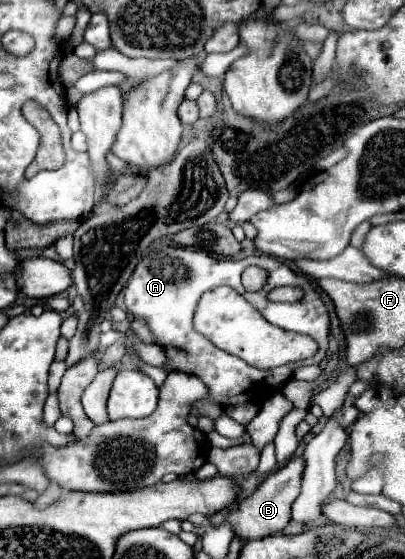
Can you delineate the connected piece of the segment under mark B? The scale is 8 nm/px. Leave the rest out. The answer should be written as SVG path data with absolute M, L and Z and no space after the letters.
M293 456L283 468L269 474L251 494L251 498L243 500L243 504L233 514L229 514L227 520L231 522L231 526L235 526L235 534L245 540L255 540L255 538L265 538L273 532L281 532L291 520L291 504L301 494L303 470L305 470L303 456Z

